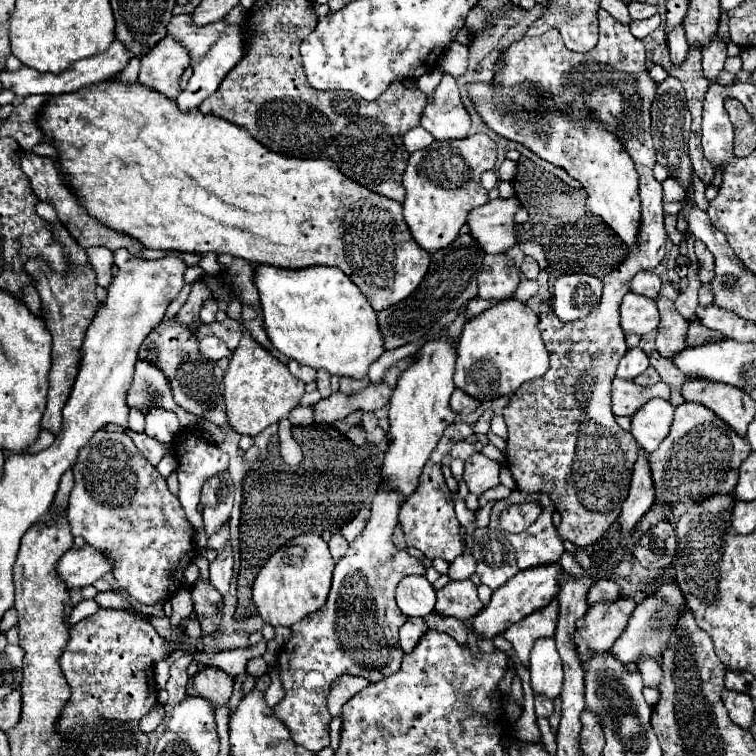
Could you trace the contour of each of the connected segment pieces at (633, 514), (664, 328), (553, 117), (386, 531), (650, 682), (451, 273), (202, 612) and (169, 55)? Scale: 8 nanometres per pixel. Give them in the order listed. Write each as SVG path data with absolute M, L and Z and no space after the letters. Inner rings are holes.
M641 451L641 457L635 463L633 469L633 481L627 499L623 501L623 509L619 515L619 525L623 533L631 533L639 519L649 511L649 507L655 503L653 493L653 479L649 477L649 463L647 455Z
M657 297L655 299L659 305L659 313L661 313L661 323L657 329L657 351L661 353L661 357L673 357L673 353L679 353L681 349L685 349L685 329L687 329L687 321L679 315L679 311L675 309L673 301L665 299L665 297Z
M469 83L469 95L477 105L477 115L501 137L523 143L541 159L563 167L587 191L587 209L601 217L623 239L629 249L637 247L641 227L641 197L637 189L637 171L631 157L623 151L617 137L605 133L599 123L571 125L571 119L555 109L553 101L537 97L531 83L517 89L495 87L493 83Z
M385 483L379 485L375 499L371 503L371 517L365 525L363 533L349 543L347 555L335 565L333 571L333 585L327 597L327 603L299 621L291 627L291 639L283 645L281 653L277 655L277 673L285 689L285 697L273 707L275 717L285 723L291 731L291 739L297 745L303 745L305 749L317 753L323 747L329 747L329 721L331 715L327 711L327 695L331 689L331 683L341 675L361 675L369 683L377 683L389 675L393 675L401 667L403 649L397 645L397 633L399 627L407 621L407 615L397 607L395 603L395 589L399 581L407 575L425 575L425 565L419 559L413 559L407 555L407 551L401 551L393 543L393 529L397 525L397 513L403 503L403 495L395 489L387 489Z
M643 659L641 665L637 665L637 669L641 671L641 675L643 675L643 683L645 683L647 687L655 687L655 689L657 689L657 687L661 685L663 671L661 671L661 667L659 667L657 661Z
M471 233L459 235L449 247L439 249L431 255L431 265L421 285L415 289L415 295L409 295L405 301L383 309L377 313L381 331L385 335L385 349L397 349L401 345L413 343L425 337L431 327L451 309L461 311L471 299L477 297L477 275L481 271L485 251L479 247L477 239Z
M197 579L195 585L191 587L193 603L195 603L195 615L201 623L201 635L211 635L217 631L221 617L223 617L223 599L221 595L213 589L209 581Z
M165 37L141 57L139 83L167 99L175 99L179 95L179 77L187 65L189 53L185 53L183 45Z

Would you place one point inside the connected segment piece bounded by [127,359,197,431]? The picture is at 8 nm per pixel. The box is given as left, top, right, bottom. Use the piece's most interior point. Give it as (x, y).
(149, 386)

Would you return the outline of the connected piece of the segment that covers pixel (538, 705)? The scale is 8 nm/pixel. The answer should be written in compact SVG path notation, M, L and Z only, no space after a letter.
M537 695L537 697L534 697L534 704L537 717L548 718L553 713L553 703L549 699L545 699L545 697Z

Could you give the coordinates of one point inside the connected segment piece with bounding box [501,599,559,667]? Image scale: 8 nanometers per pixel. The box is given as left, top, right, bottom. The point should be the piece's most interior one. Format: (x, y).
(522, 635)

